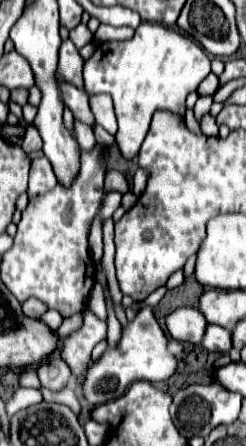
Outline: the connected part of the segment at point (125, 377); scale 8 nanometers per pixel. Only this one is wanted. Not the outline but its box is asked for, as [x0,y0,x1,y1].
[84,307,178,405]

